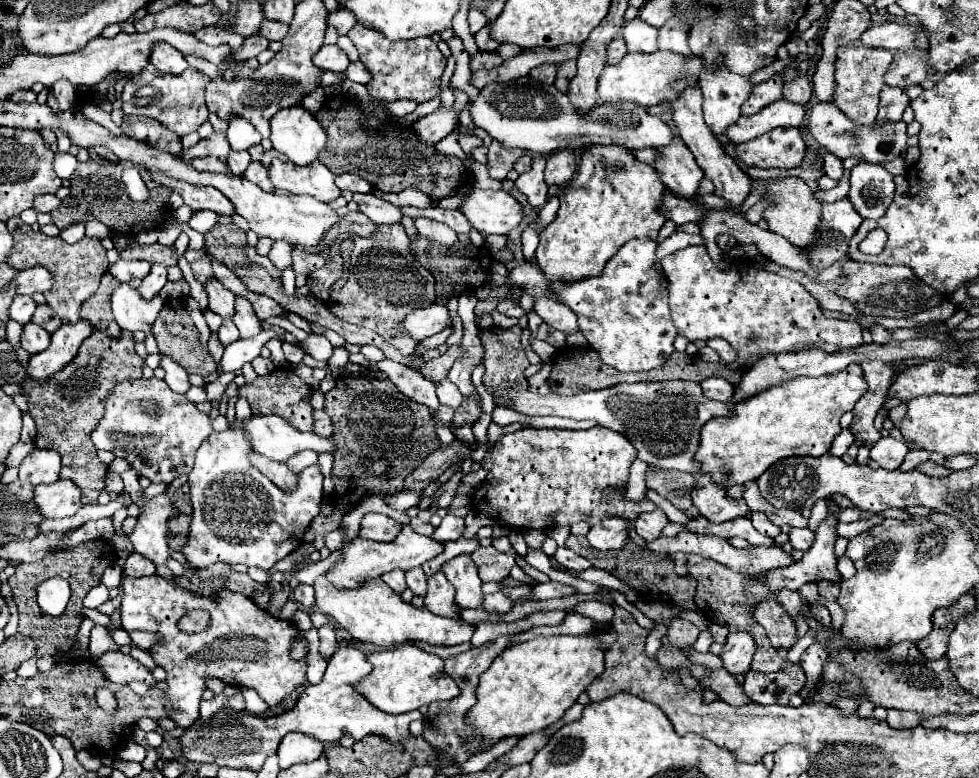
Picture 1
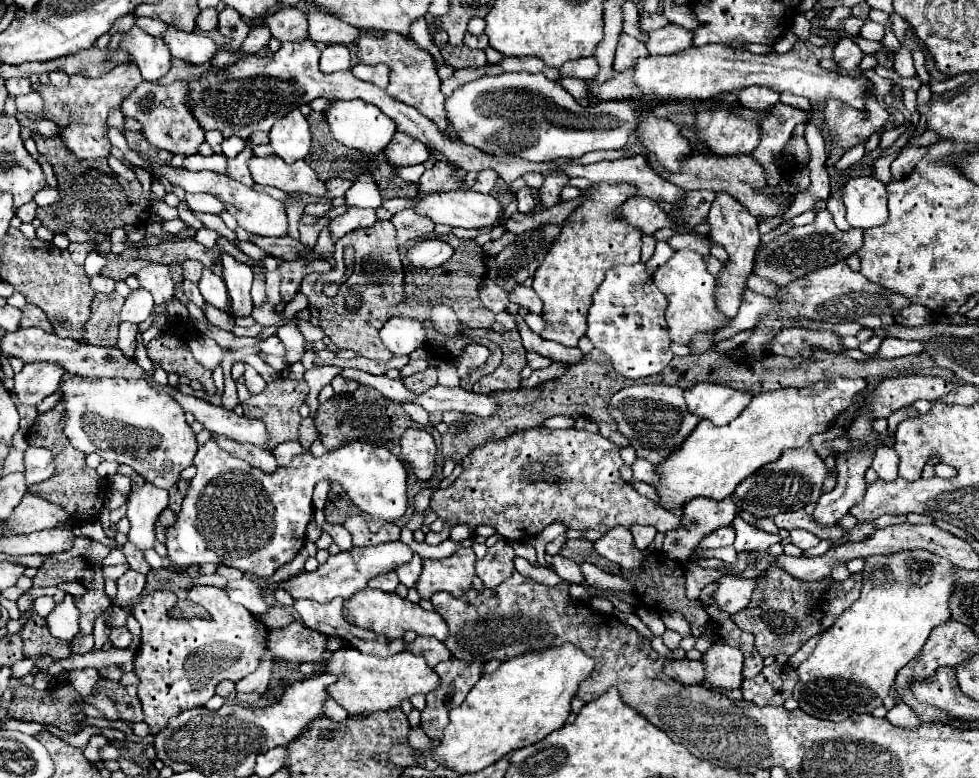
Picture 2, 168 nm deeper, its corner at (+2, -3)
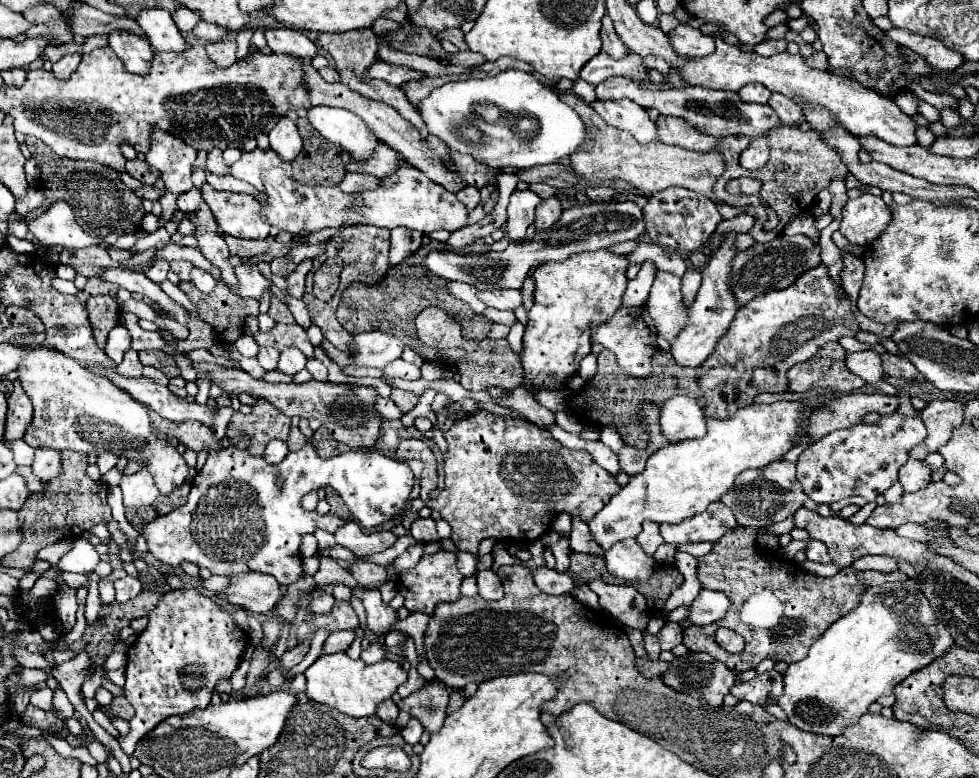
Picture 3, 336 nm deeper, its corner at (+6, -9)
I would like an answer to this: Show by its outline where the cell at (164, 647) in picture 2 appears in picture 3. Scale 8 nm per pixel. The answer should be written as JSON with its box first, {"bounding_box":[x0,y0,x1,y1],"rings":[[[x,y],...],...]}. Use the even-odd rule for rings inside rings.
{"bounding_box":[119,589,247,755],"rings":[[[197,589],[167,591],[149,613],[149,623],[139,633],[135,645],[127,651],[125,697],[133,705],[135,717],[129,721],[129,735],[119,737],[121,749],[131,755],[139,739],[163,719],[205,709],[213,687],[221,679],[231,679],[247,645],[247,633],[233,623],[231,613],[219,607],[213,597]]]}

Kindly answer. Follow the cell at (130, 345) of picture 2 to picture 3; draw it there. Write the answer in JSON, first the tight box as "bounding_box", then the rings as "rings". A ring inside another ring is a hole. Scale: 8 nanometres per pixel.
{"bounding_box":[119,349,143,377],"rings":[[[129,349],[129,351],[125,351],[123,361],[119,363],[119,373],[125,375],[125,377],[141,377],[141,367],[143,365],[141,365],[141,361],[137,357],[137,351]]]}

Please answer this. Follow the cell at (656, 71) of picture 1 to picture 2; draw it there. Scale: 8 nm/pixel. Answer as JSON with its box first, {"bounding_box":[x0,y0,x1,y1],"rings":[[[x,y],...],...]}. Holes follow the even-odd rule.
{"bounding_box":[635,41,875,115],"rings":[[[797,41],[791,51],[787,53],[767,53],[767,55],[753,55],[745,49],[735,49],[731,45],[703,45],[691,47],[675,55],[651,55],[647,59],[639,59],[635,63],[635,83],[639,85],[643,99],[641,103],[649,103],[651,95],[655,93],[657,99],[675,97],[695,97],[695,99],[709,99],[717,93],[731,93],[741,91],[751,85],[767,85],[779,93],[791,91],[795,95],[807,97],[811,103],[827,103],[829,99],[841,101],[859,113],[867,115],[865,101],[875,95],[871,81],[865,75],[849,77],[837,71],[823,69],[819,59],[807,49],[803,41]]]}

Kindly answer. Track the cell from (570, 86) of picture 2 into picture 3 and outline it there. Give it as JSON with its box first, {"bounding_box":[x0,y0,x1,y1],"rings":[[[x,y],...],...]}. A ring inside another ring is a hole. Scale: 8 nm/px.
{"bounding_box":[559,91,725,205],"rings":[[[571,91],[559,93],[559,97],[563,99],[563,103],[573,107],[581,115],[581,119],[585,121],[589,129],[589,141],[571,155],[571,167],[575,173],[589,179],[601,179],[601,181],[615,179],[615,177],[625,179],[627,183],[631,183],[643,193],[659,193],[659,191],[665,191],[667,187],[677,185],[677,187],[685,187],[695,193],[701,193],[717,205],[723,205],[723,201],[717,199],[713,191],[713,185],[717,183],[719,175],[723,175],[723,169],[725,169],[721,153],[695,153],[695,151],[673,147],[673,145],[663,145],[663,143],[641,145],[635,141],[633,135],[621,129],[615,131],[609,125],[601,125],[601,129],[597,129],[597,125],[593,125],[593,115],[595,115],[593,107],[585,103],[581,97],[577,97],[575,93]]]}

